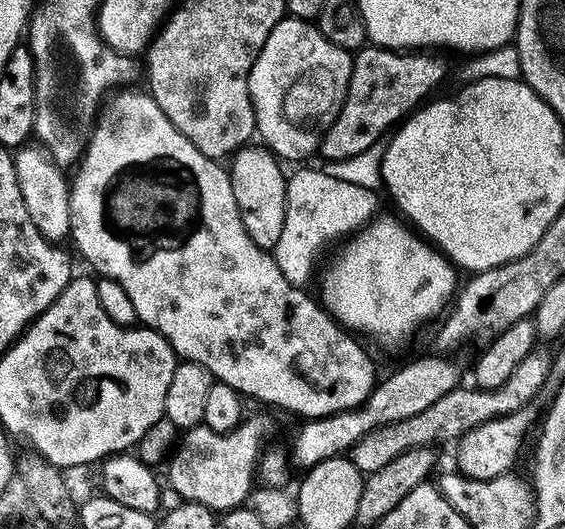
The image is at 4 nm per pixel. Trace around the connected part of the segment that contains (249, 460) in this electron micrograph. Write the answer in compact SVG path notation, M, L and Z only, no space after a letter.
M266 415L243 418L231 431L214 431L205 425L189 428L169 456L168 486L182 501L208 505L216 513L243 506L250 495L250 486L256 483L256 468L273 431L274 423Z

